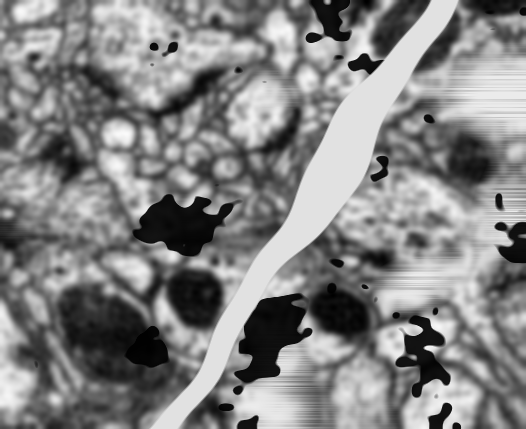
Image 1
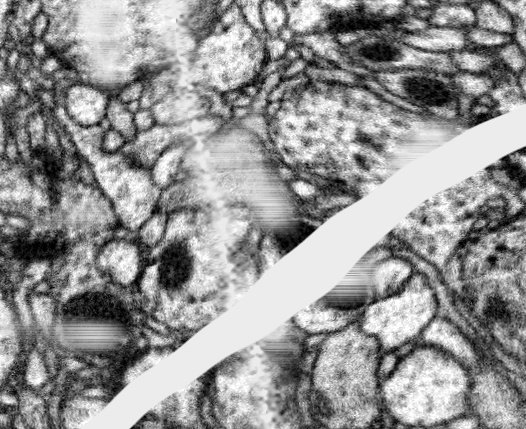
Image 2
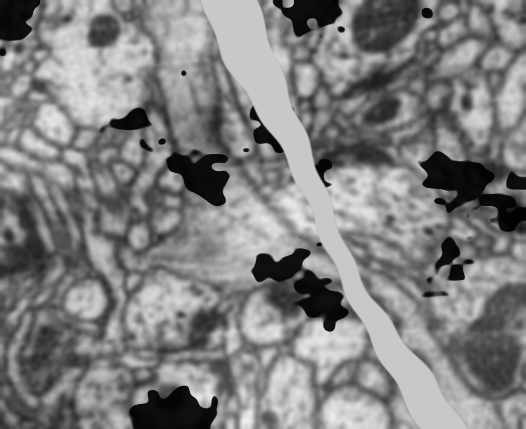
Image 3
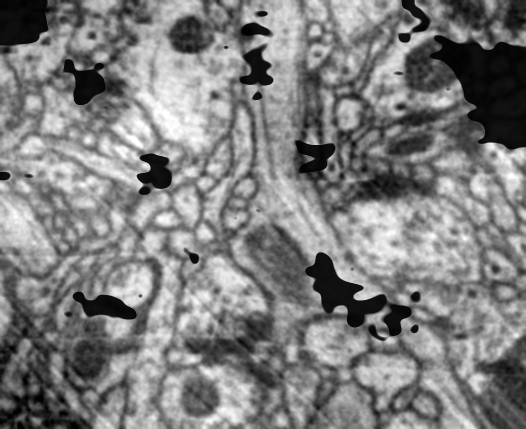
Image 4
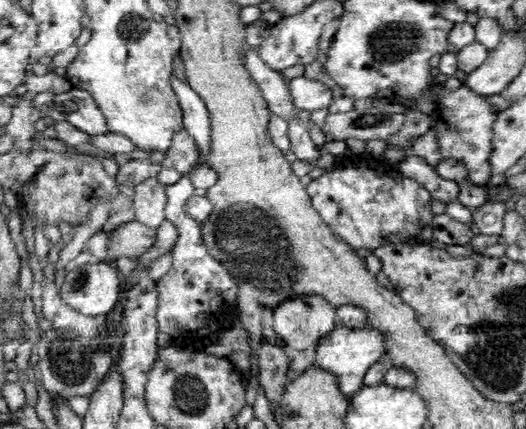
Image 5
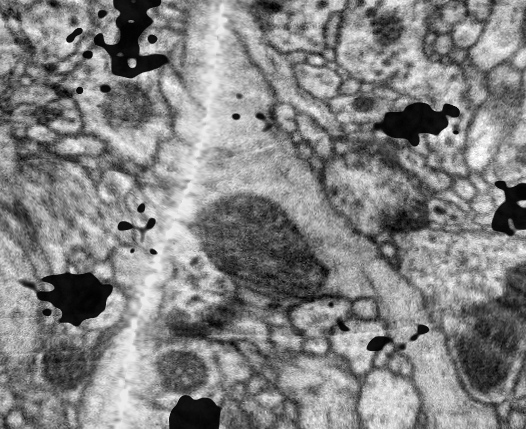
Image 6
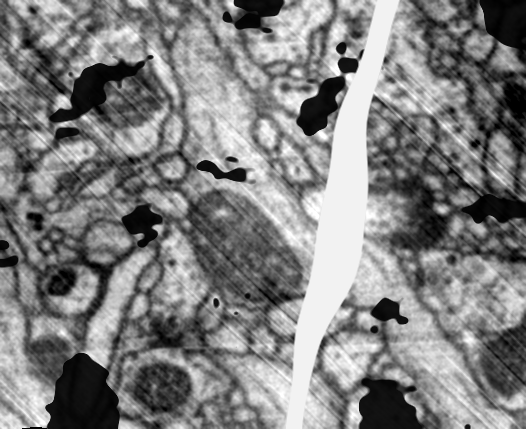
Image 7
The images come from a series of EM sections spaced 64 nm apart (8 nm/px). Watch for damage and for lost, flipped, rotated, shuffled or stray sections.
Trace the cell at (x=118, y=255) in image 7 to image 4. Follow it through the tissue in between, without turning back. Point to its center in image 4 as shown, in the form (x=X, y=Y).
(x=179, y=241)

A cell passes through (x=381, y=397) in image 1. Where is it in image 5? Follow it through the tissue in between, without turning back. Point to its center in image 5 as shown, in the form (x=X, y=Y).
(x=312, y=413)

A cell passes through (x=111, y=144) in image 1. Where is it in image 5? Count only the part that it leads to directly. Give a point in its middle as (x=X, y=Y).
(x=87, y=116)

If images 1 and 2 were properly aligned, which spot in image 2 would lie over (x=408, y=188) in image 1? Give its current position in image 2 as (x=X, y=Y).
(x=342, y=101)

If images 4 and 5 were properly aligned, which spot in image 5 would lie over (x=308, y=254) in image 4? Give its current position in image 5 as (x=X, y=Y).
(x=281, y=228)

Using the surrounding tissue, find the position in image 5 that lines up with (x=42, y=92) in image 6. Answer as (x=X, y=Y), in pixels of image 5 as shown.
(x=55, y=82)

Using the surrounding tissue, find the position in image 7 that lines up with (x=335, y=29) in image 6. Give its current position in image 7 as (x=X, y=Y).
(x=321, y=39)

